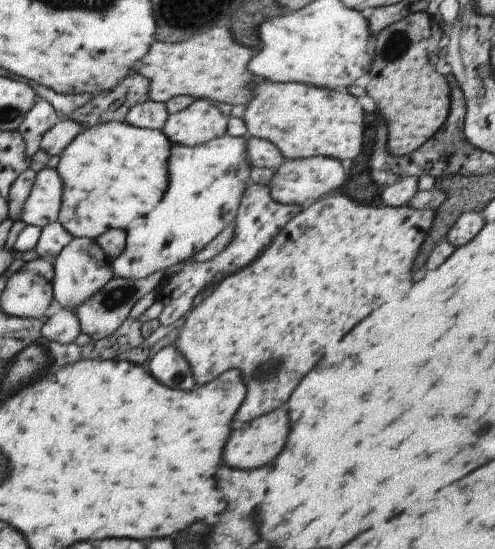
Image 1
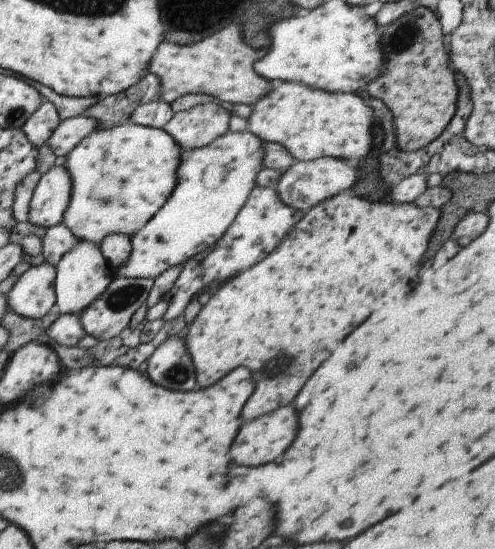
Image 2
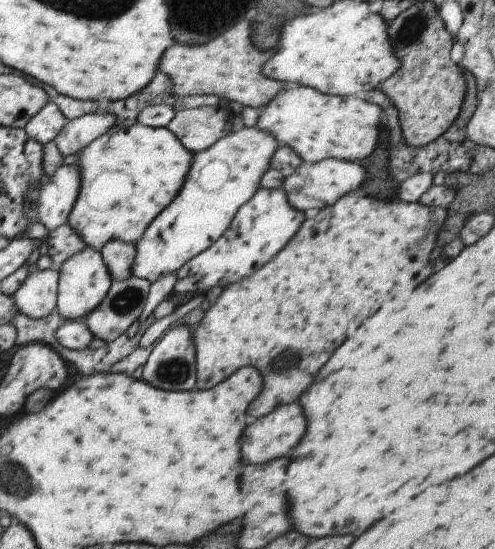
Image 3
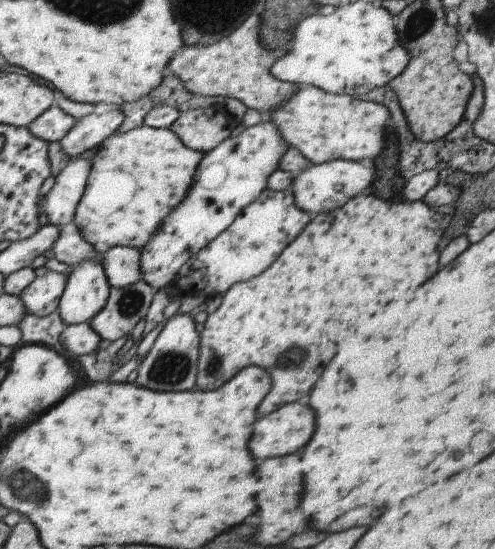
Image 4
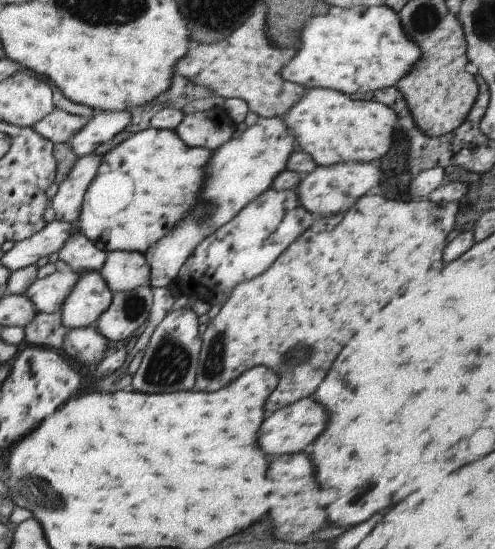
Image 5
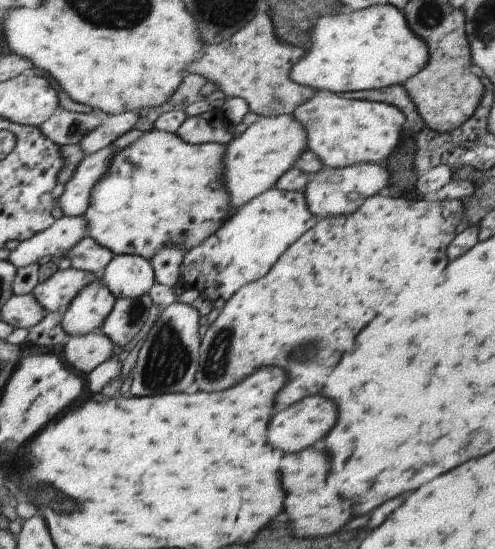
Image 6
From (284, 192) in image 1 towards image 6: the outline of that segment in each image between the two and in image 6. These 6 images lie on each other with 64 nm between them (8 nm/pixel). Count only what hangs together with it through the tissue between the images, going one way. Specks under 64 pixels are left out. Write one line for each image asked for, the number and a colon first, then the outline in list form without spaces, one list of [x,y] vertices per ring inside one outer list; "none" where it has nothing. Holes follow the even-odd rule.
2: [[[319,158],[319,160],[309,160],[309,162],[295,162],[291,164],[277,180],[275,192],[279,200],[295,208],[299,212],[307,212],[311,206],[319,204],[321,200],[327,200],[331,196],[337,196],[339,192],[349,192],[357,180],[357,170],[353,166],[347,166],[343,160],[333,160],[333,158]]]
3: [[[327,158],[323,162],[317,162],[317,164],[309,164],[309,162],[301,162],[301,166],[289,176],[283,180],[283,186],[281,190],[285,190],[287,194],[287,200],[289,204],[295,208],[295,210],[301,210],[305,212],[307,208],[331,208],[339,198],[347,196],[349,192],[357,194],[359,192],[359,186],[365,178],[365,170],[359,166],[359,164],[353,164],[353,162],[345,162],[345,160],[333,160],[333,158]]]
4: [[[333,160],[327,164],[313,166],[309,164],[307,170],[295,176],[293,184],[289,186],[293,190],[293,200],[295,206],[301,208],[303,212],[315,212],[315,214],[329,214],[335,212],[337,208],[343,208],[351,198],[359,194],[367,194],[371,190],[373,180],[373,170],[369,170],[371,164],[361,164],[361,162],[347,162],[347,160]]]
5: [[[335,164],[335,166],[317,166],[311,174],[307,174],[299,186],[299,202],[311,212],[315,218],[323,218],[325,214],[341,214],[347,212],[359,198],[365,194],[373,194],[379,190],[379,166],[377,164]]]
6: [[[357,164],[357,166],[347,166],[347,168],[329,168],[323,166],[309,184],[305,186],[305,200],[309,210],[321,220],[329,216],[341,216],[341,214],[353,214],[363,202],[371,196],[385,194],[387,190],[387,180],[389,172],[385,170],[383,164]]]

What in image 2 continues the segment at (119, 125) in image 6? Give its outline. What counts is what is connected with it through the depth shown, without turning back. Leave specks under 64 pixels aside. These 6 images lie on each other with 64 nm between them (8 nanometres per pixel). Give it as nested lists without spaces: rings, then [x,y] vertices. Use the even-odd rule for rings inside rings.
[[[89,116],[69,118],[59,122],[59,126],[45,140],[45,146],[53,150],[55,158],[59,158],[59,156],[65,156],[71,148],[75,148],[75,144],[81,142],[85,136],[89,136],[93,130],[99,130],[99,124],[95,118],[89,118]]]

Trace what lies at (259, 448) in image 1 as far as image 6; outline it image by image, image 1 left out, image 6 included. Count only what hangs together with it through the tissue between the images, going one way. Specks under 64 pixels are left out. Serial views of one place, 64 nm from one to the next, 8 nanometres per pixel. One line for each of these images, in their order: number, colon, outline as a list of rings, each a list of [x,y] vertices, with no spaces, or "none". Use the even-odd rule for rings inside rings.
2: [[[281,406],[281,408],[273,410],[271,414],[259,416],[251,422],[245,422],[245,424],[241,422],[239,432],[231,446],[231,456],[235,462],[247,464],[247,466],[259,466],[259,464],[265,464],[271,460],[279,460],[283,456],[285,448],[293,442],[295,434],[297,434],[297,414],[295,414],[293,406]]]
3: [[[293,402],[287,406],[277,406],[267,416],[251,422],[243,432],[243,444],[241,444],[243,460],[257,464],[257,462],[267,462],[273,458],[287,456],[297,446],[297,442],[301,440],[301,436],[305,432],[305,416],[301,414],[299,406],[301,406],[299,402]]]
4: [[[305,402],[287,404],[255,422],[251,452],[257,458],[285,456],[303,448],[315,428],[313,410]]]
5: [[[303,398],[291,406],[285,406],[273,412],[271,416],[267,416],[267,420],[263,420],[259,428],[259,448],[269,456],[301,452],[307,444],[311,444],[321,434],[321,430],[325,428],[325,422],[327,422],[327,414],[317,404],[317,400]]]
6: [[[319,394],[307,396],[301,402],[273,414],[273,418],[267,426],[267,440],[275,448],[281,448],[281,452],[299,452],[303,448],[313,446],[317,440],[321,440],[335,424],[335,418],[337,418],[337,408],[331,400],[327,400]]]

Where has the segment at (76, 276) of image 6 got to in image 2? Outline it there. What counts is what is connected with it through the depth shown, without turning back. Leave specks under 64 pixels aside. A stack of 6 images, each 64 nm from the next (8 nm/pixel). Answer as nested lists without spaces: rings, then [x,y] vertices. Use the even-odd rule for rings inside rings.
[[[47,262],[31,266],[5,294],[7,310],[29,320],[51,314],[55,310],[55,276],[57,270]]]

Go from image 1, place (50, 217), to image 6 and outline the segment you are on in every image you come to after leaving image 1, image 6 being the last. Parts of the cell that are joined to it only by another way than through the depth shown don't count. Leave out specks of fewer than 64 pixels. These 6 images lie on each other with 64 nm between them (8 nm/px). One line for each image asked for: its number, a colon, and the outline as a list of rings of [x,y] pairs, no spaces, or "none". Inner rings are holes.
2: [[[57,166],[41,174],[29,202],[27,222],[39,228],[51,228],[61,224],[63,212],[69,202],[71,180],[65,168]]]
3: [[[67,164],[59,166],[53,176],[45,178],[45,182],[37,186],[31,212],[35,212],[35,218],[41,226],[45,226],[51,232],[67,224],[67,214],[75,204],[79,184],[79,168],[75,164]]]
4: [[[73,158],[57,176],[55,180],[51,180],[47,184],[47,188],[41,194],[41,212],[47,216],[47,226],[53,224],[57,228],[63,228],[67,224],[71,224],[73,214],[75,214],[75,206],[85,190],[85,182],[87,182],[87,174],[89,174],[91,162],[83,160],[83,158]]]
5: [[[89,154],[79,158],[65,176],[65,180],[49,192],[49,208],[55,210],[57,222],[73,224],[79,220],[85,192],[95,178],[101,160],[101,154]]]
6: [[[113,146],[103,148],[95,154],[83,156],[75,174],[65,184],[65,190],[63,190],[61,198],[55,200],[55,206],[59,206],[63,210],[65,218],[83,216],[87,212],[89,202],[91,202],[91,190],[109,172],[111,160],[115,156],[117,156],[117,150]]]

